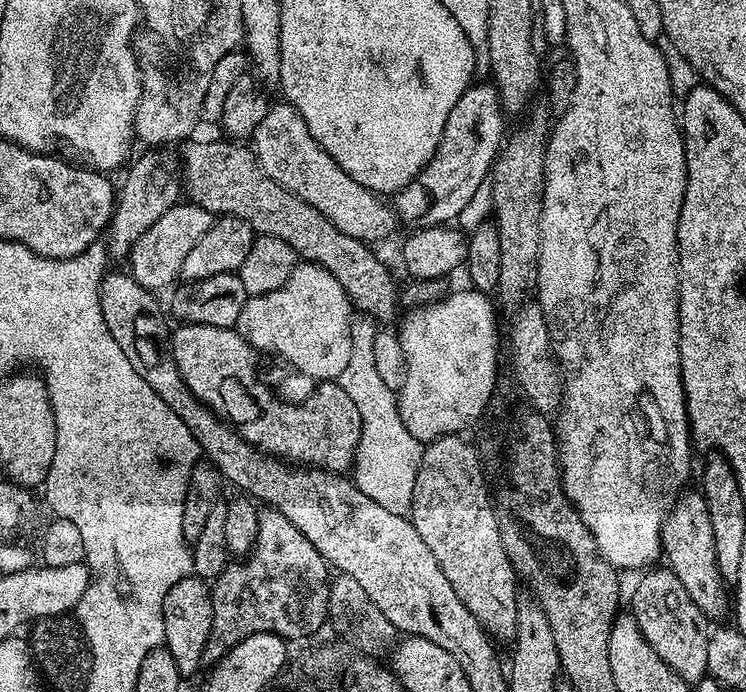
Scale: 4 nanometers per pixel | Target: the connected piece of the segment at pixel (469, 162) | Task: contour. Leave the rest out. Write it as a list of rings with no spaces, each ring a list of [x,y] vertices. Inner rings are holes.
[[[476,82],[465,90],[462,98],[458,98],[458,106],[450,110],[450,118],[446,118],[446,130],[442,130],[440,145],[433,154],[432,161],[415,180],[410,181],[403,190],[395,193],[394,211],[397,217],[404,221],[420,220],[424,216],[423,223],[428,226],[448,226],[456,222],[462,210],[465,209],[466,202],[473,197],[482,181],[490,176],[492,165],[496,163],[496,157],[499,156],[506,140],[504,119],[506,119],[506,113],[500,104],[500,96],[491,83]]]

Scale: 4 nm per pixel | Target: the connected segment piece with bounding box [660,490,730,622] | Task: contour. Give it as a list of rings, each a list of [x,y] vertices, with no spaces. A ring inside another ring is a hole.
[[[685,491],[672,505],[671,512],[664,517],[660,542],[667,567],[671,568],[678,582],[682,582],[686,594],[694,598],[694,606],[698,606],[698,610],[702,610],[702,614],[706,614],[712,622],[727,612],[729,615],[730,592],[724,589],[726,581],[718,570],[718,558],[714,554],[714,526],[710,526],[710,514],[699,491]]]

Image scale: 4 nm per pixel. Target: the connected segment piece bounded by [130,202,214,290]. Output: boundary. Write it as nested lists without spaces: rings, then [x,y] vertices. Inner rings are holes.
[[[175,204],[173,208],[166,210],[166,214],[162,214],[162,218],[158,218],[158,222],[154,222],[154,226],[150,226],[150,230],[146,230],[146,234],[142,234],[142,238],[138,238],[130,253],[130,274],[143,288],[149,290],[164,288],[172,283],[175,285],[182,270],[182,262],[186,262],[186,254],[194,250],[198,238],[202,238],[202,234],[210,230],[213,222],[213,213],[206,211],[200,204]]]

